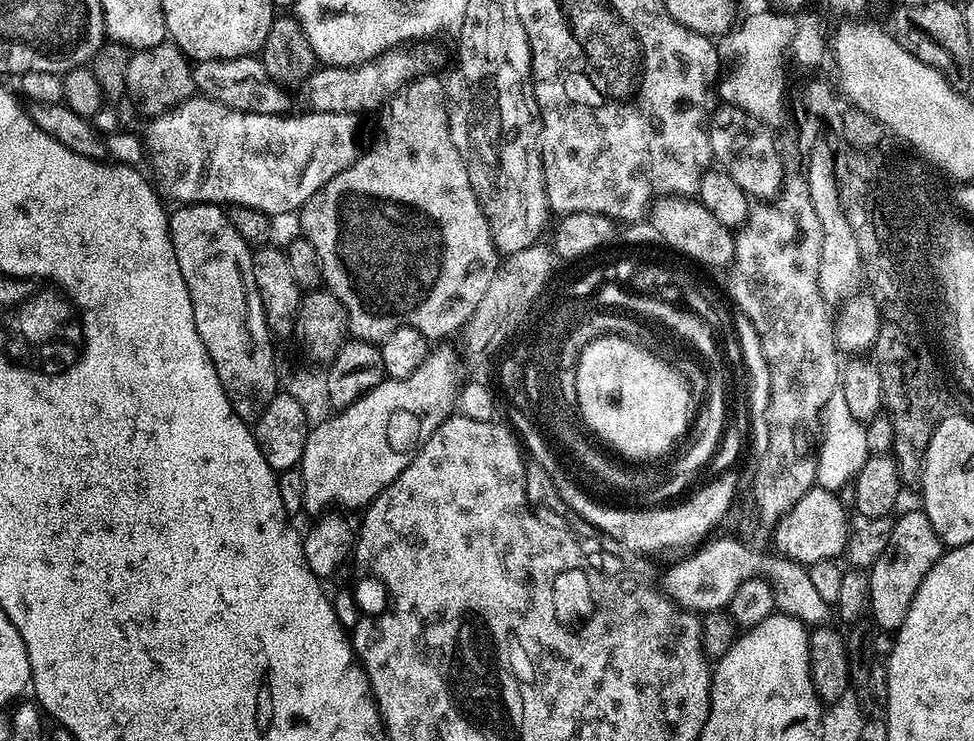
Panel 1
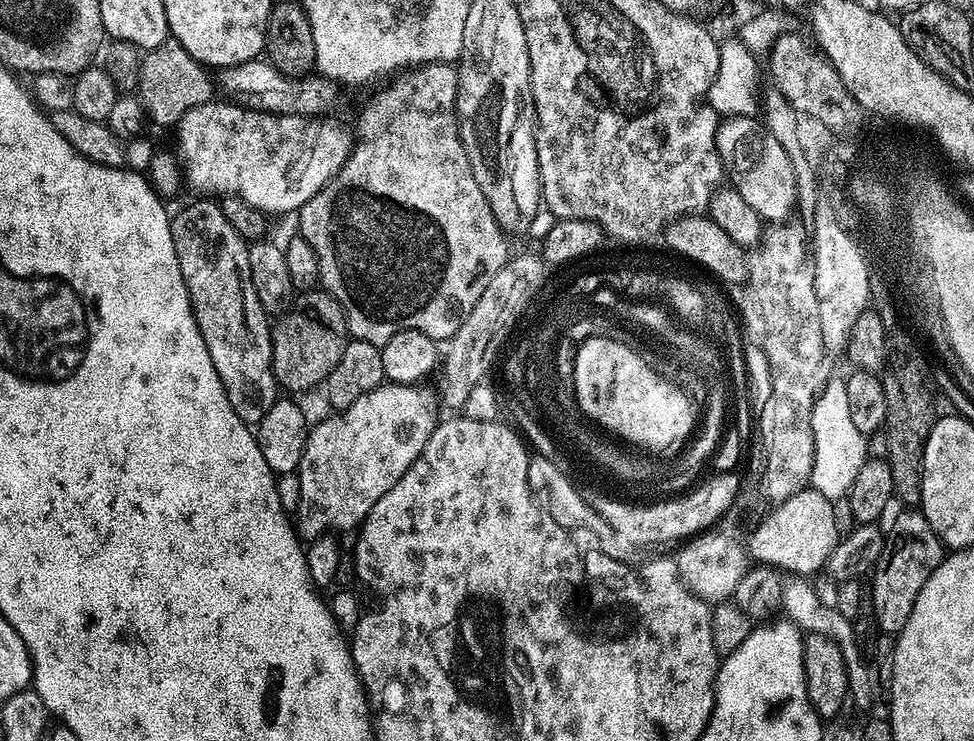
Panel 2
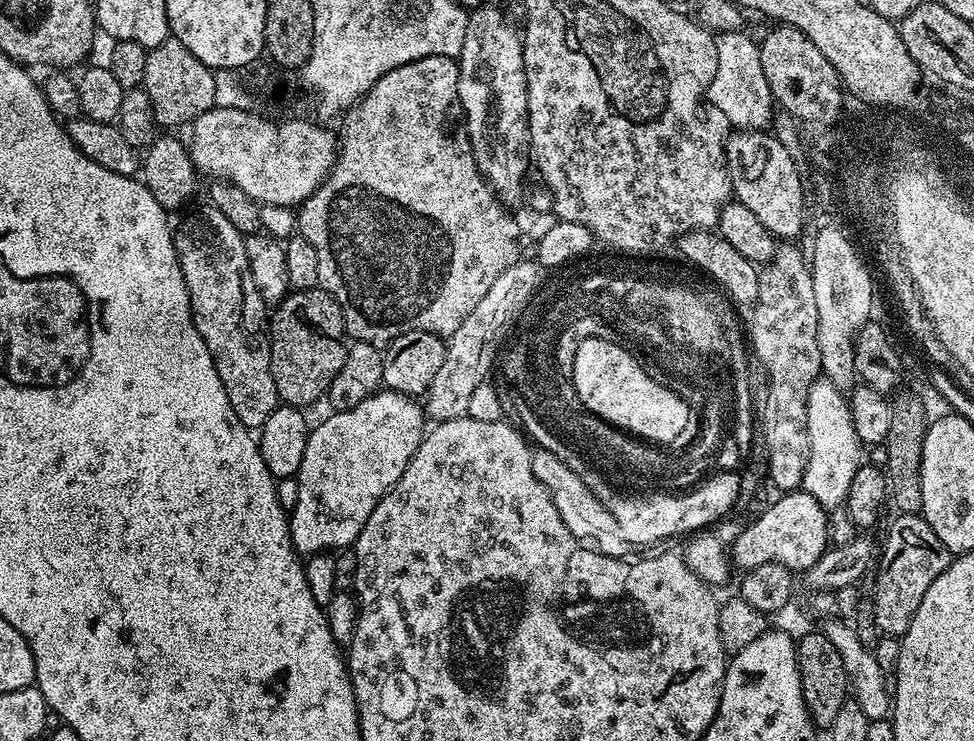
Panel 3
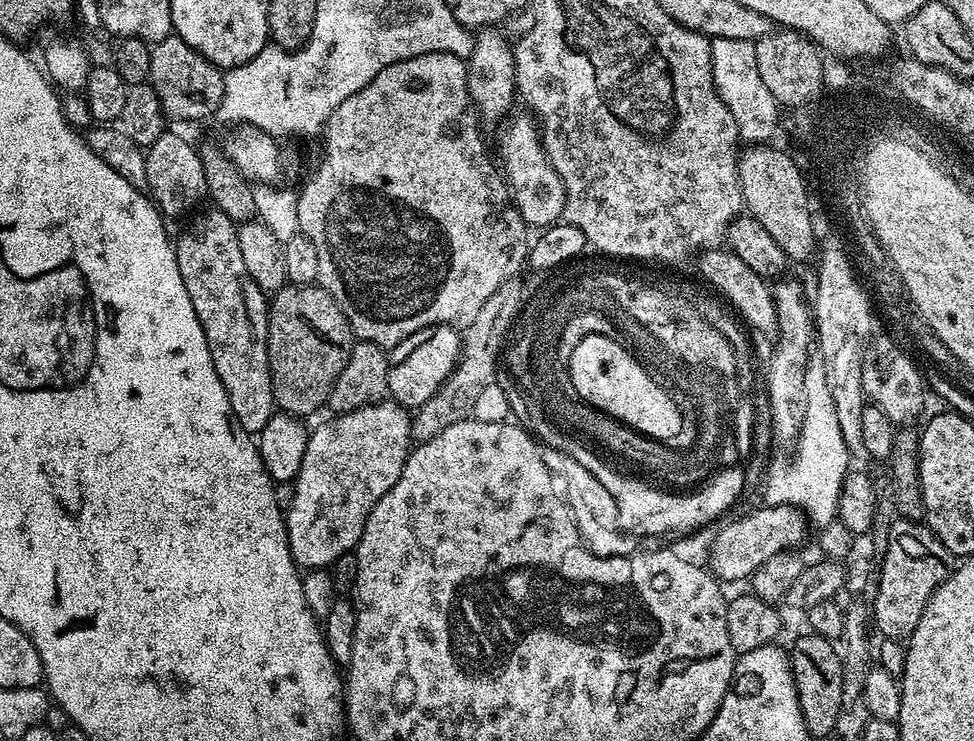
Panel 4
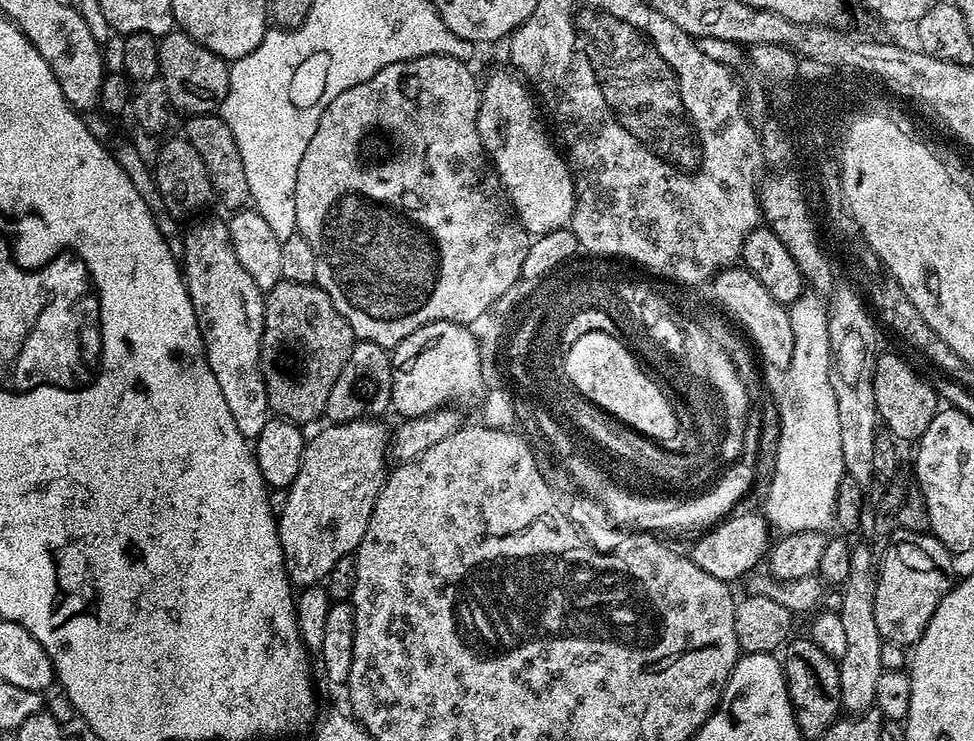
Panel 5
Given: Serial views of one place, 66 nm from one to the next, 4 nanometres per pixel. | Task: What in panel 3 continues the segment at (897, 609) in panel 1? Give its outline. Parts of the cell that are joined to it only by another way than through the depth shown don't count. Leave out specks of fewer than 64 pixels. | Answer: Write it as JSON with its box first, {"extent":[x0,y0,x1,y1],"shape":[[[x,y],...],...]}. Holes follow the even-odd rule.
{"extent":[870,514,954,638],"shape":[[[900,514],[895,518],[897,520],[889,526],[888,533],[884,536],[884,549],[881,552],[879,549],[878,552],[878,563],[874,568],[876,589],[872,592],[870,607],[876,619],[877,629],[885,637],[899,638],[910,626],[910,622],[918,610],[918,602],[922,602],[922,594],[926,594],[926,590],[930,590],[930,582],[934,582],[934,578],[938,578],[938,574],[942,574],[942,570],[948,568],[954,556],[948,551],[947,546],[942,542],[942,538],[938,538],[938,534],[934,534],[934,530],[930,530],[930,526],[924,521],[923,515]]]}

